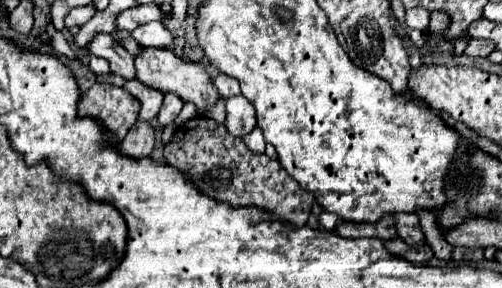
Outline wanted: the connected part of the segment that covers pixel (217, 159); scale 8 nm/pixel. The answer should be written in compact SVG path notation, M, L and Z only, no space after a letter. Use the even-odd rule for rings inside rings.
M191 118L177 128L173 140L163 150L165 162L181 170L195 188L217 200L227 202L233 208L257 206L265 212L277 214L279 218L299 226L307 224L313 206L313 194L303 190L279 164L277 158L251 152L241 138L227 132L225 124L217 124L211 118Z

